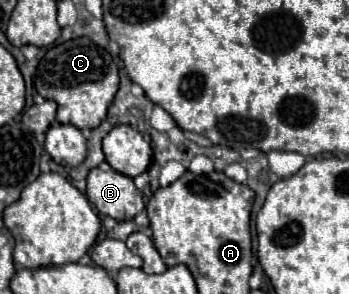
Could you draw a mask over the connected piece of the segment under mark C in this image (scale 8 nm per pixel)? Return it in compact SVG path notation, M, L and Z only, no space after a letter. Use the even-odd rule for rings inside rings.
M88 37L70 39L66 43L50 47L40 59L34 77L36 91L44 99L52 99L58 103L56 121L74 125L78 129L94 129L104 121L118 85L118 67L112 61L110 53Z

